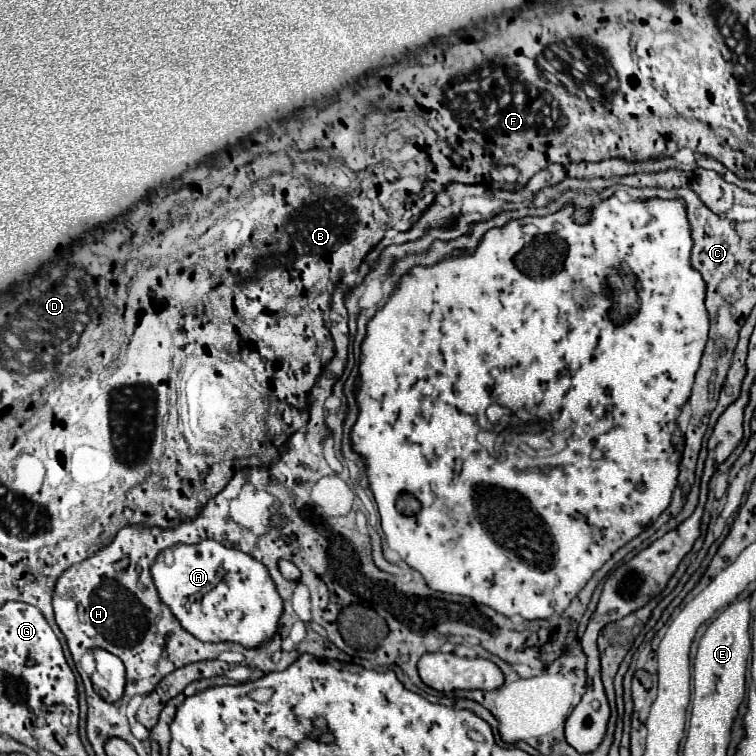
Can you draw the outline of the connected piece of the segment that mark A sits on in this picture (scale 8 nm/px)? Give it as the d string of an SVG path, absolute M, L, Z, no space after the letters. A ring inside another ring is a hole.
M205 538L197 544L171 546L173 564L163 564L165 554L159 552L151 566L151 576L159 598L179 624L201 642L239 642L255 648L267 642L277 630L283 600L277 594L267 568L253 556L227 548L217 540Z

